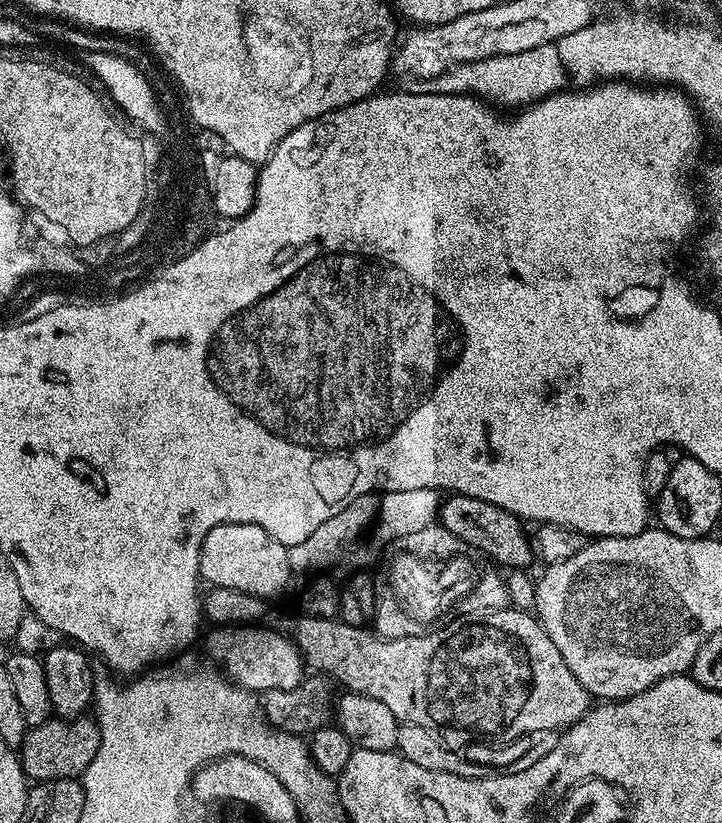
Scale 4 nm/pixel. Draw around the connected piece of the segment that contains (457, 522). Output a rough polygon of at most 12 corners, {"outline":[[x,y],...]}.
{"outline":[[448,494],[438,523],[505,569],[525,567],[530,540],[517,516]]}

